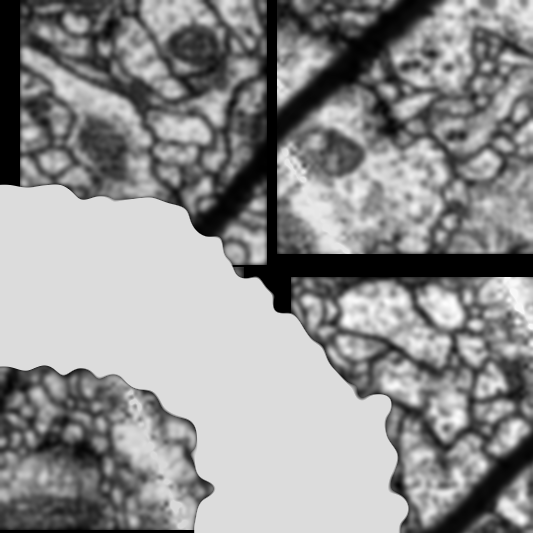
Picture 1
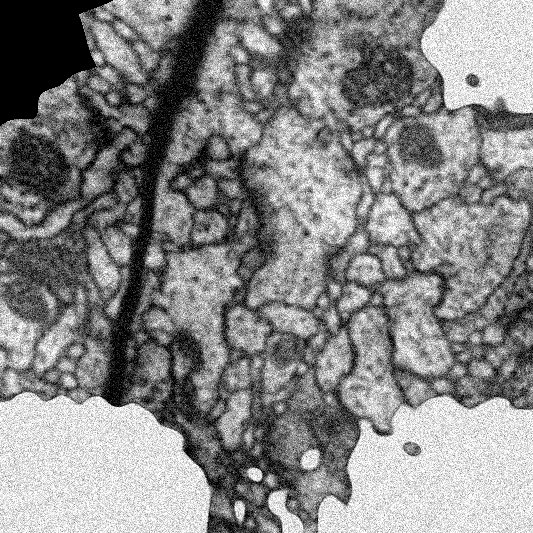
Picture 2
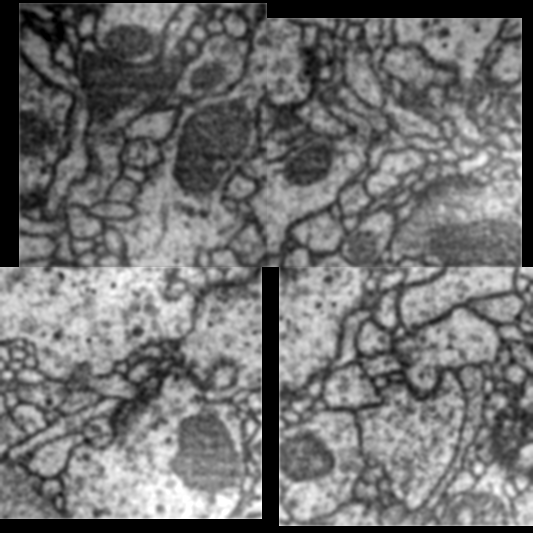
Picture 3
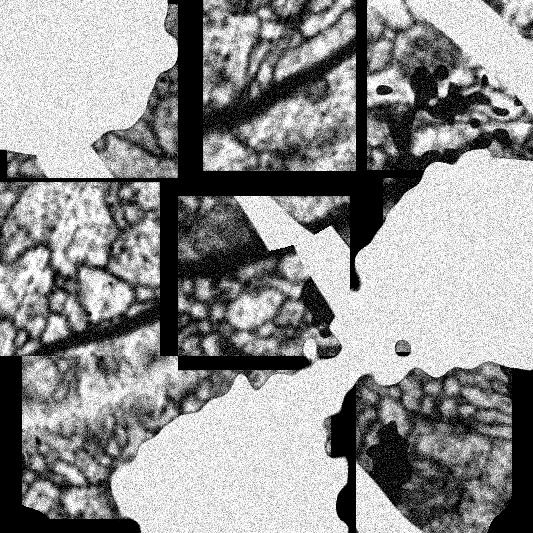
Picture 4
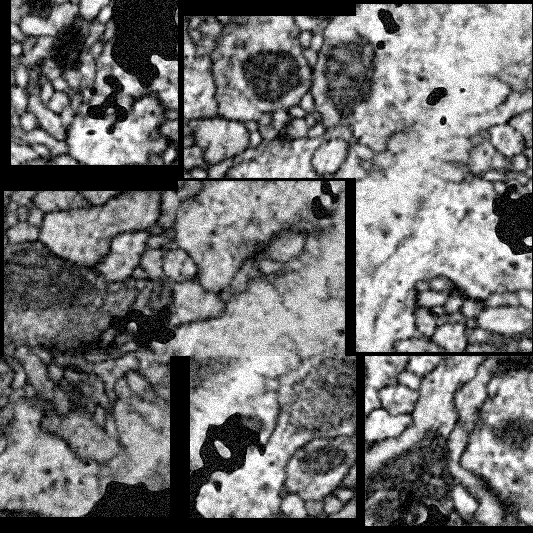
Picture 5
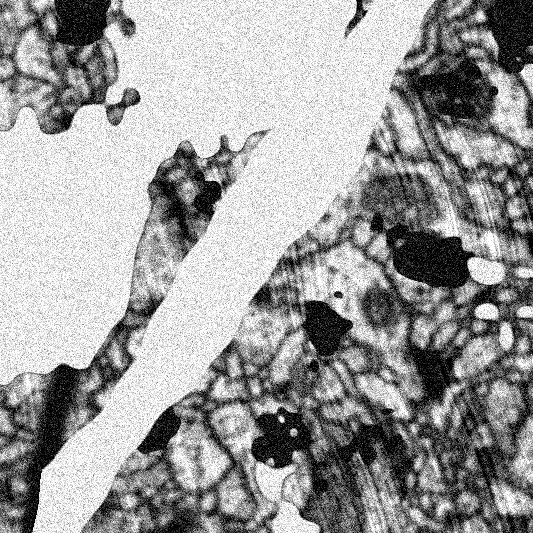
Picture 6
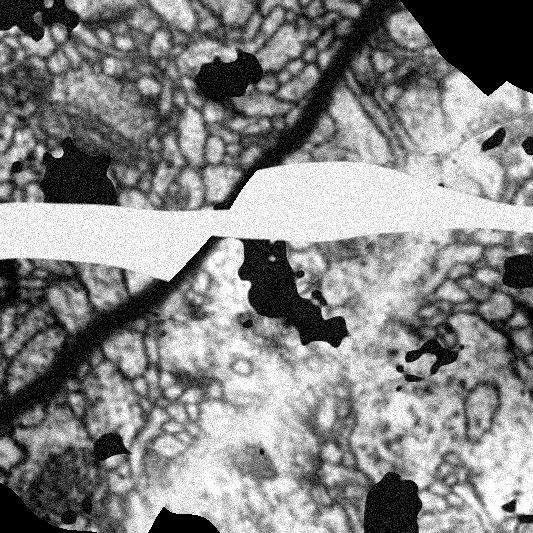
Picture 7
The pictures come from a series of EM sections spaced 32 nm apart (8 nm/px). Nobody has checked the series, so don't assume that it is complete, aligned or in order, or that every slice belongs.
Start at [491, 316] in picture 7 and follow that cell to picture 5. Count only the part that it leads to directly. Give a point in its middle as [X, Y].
[451, 335]

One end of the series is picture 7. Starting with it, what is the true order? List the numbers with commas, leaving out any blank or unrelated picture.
7, 1, 4, 6, 2, 3, 5

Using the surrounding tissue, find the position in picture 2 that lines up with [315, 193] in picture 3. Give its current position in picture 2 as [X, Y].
[211, 347]

